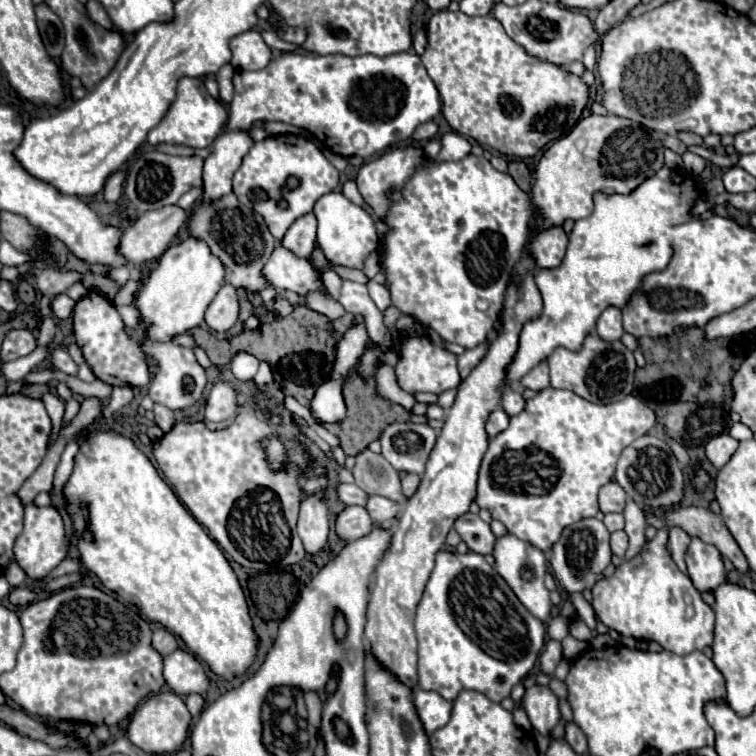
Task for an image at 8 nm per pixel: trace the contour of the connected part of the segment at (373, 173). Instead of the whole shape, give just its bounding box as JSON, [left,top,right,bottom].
[357,146,425,218]

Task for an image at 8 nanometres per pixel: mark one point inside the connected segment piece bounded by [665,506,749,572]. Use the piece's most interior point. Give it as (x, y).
(696, 521)

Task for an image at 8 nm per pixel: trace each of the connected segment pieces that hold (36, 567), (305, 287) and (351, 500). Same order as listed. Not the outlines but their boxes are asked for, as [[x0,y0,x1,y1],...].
[[15,502,67,578],[263,244,327,294],[337,484,369,506]]

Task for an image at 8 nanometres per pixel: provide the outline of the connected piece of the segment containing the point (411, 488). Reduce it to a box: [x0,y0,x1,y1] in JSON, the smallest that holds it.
[401,474,419,498]

